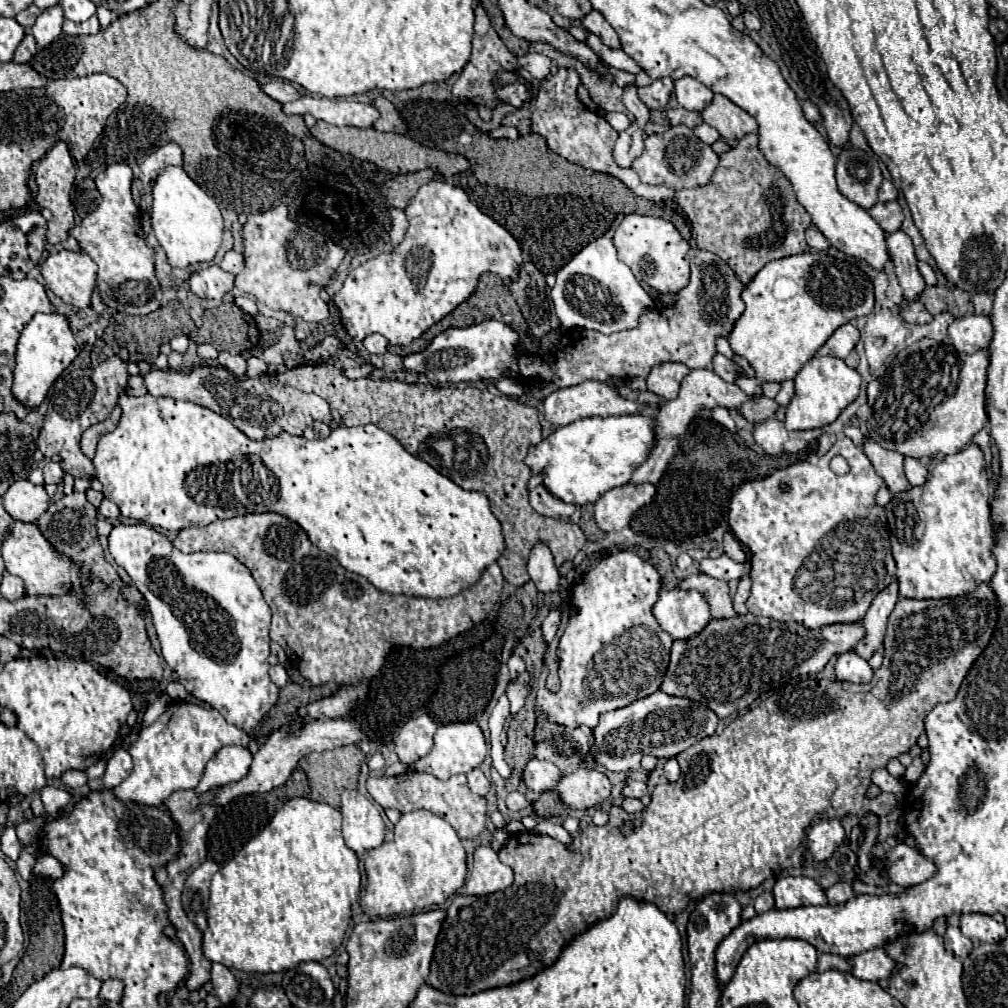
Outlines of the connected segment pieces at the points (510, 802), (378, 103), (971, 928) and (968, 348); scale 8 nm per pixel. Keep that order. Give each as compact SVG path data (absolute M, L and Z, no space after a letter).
M512 791L512 793L508 795L508 799L506 799L506 805L508 805L508 809L520 811L520 809L528 807L528 799L526 799L522 793L518 793L518 791Z
M378 95L374 99L374 107L380 111L380 119L374 123L374 129L390 131L390 133L406 133L408 131L408 125L404 123L402 115L394 109L394 105L386 97Z
M968 913L960 917L960 929L962 933L972 939L974 945L980 943L998 943L1006 937L1006 925L998 923L990 915L980 913Z
M966 315L966 317L956 319L948 327L948 343L956 351L964 355L972 355L976 351L988 349L992 333L994 333L994 327L992 327L990 317Z

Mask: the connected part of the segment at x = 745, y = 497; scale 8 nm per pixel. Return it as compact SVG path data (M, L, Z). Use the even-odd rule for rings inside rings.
M848 437L838 439L814 465L802 461L778 469L766 479L746 481L732 497L728 523L738 541L752 553L752 589L746 601L748 611L776 621L796 621L806 629L862 621L872 599L896 577L896 563L886 531L886 513L874 499L880 485L882 479L876 475L870 459L864 455L862 447L854 445ZM836 455L842 455L848 461L848 473L836 475L830 469L830 461ZM782 483L788 485L788 491L782 491Z

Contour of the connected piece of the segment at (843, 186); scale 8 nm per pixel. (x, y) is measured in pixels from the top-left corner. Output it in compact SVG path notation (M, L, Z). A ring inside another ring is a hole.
M844 147L836 163L836 181L842 195L864 209L870 209L878 201L876 193L882 183L876 155L858 147Z

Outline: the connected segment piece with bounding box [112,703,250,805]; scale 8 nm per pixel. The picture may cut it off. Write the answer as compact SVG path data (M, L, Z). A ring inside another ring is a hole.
M192 703L170 705L156 723L140 731L138 741L130 747L134 769L118 787L112 789L118 801L134 801L140 805L160 805L178 789L194 789L204 773L208 759L224 745L248 747L250 737L230 725L216 709Z

